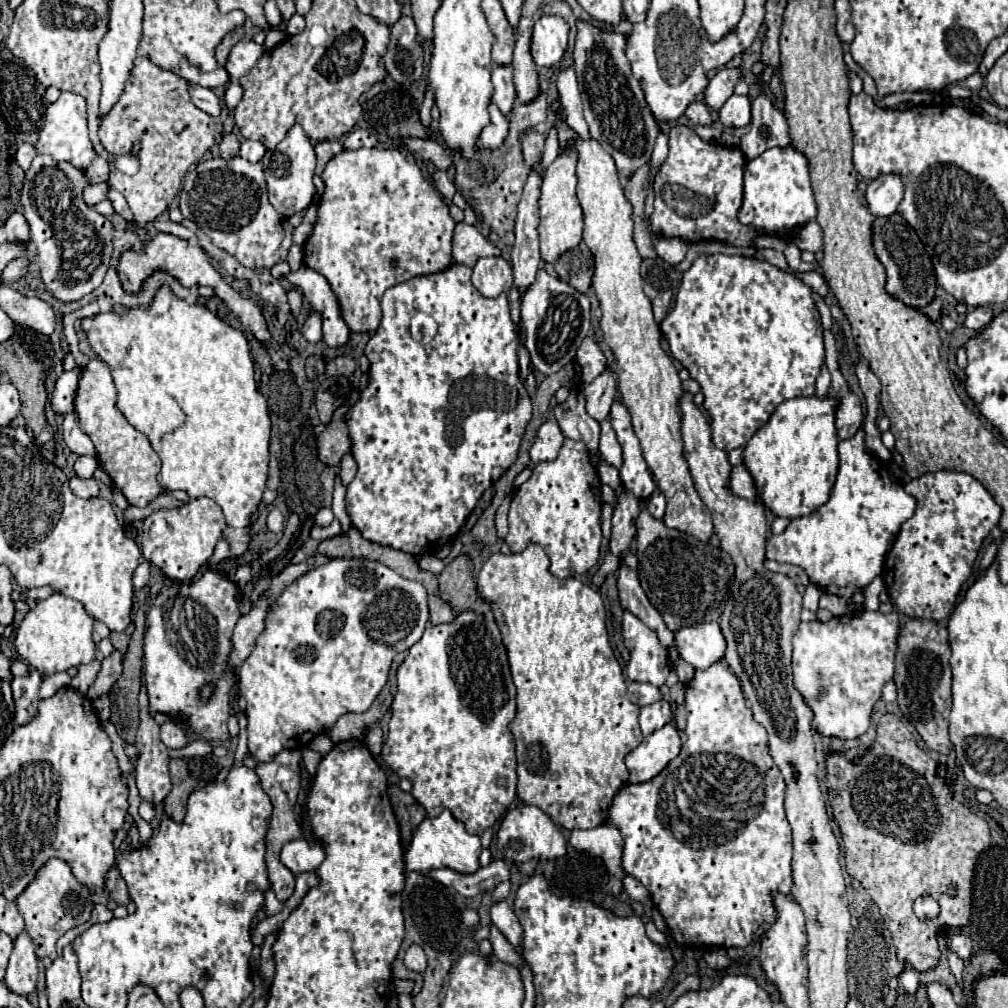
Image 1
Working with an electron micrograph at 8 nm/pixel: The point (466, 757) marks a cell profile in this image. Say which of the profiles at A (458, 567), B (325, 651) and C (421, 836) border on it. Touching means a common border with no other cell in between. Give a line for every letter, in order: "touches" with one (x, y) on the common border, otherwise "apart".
A: touches (473, 612)
B: touches (419, 639)
C: touches (455, 818)

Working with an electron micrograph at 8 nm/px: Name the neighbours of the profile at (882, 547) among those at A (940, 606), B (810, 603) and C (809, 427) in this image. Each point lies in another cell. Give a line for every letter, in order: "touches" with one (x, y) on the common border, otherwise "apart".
A: touches (900, 526)
B: touches (818, 586)
C: touches (831, 487)

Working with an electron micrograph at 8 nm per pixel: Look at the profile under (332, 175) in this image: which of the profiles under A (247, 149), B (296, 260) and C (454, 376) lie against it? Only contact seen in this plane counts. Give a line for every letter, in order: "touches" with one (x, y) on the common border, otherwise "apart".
A: apart
B: touches (303, 254)
C: touches (403, 282)

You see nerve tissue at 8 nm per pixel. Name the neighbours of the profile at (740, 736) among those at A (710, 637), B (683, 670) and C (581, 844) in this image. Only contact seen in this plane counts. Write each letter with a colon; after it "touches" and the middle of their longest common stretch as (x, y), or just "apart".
A: touches (709, 667)
B: touches (691, 677)
C: touches (623, 844)

